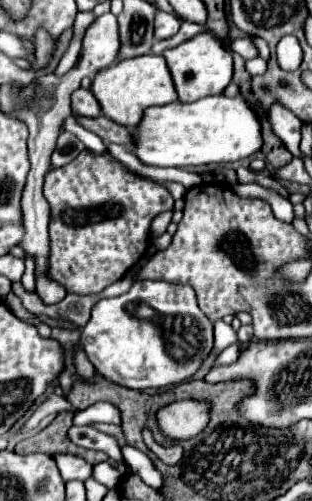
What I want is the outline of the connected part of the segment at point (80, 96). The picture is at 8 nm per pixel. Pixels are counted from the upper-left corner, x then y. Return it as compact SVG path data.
M76 89L72 93L70 101L72 101L72 111L78 113L78 115L84 115L84 117L98 117L98 115L102 115L96 97L88 89Z

